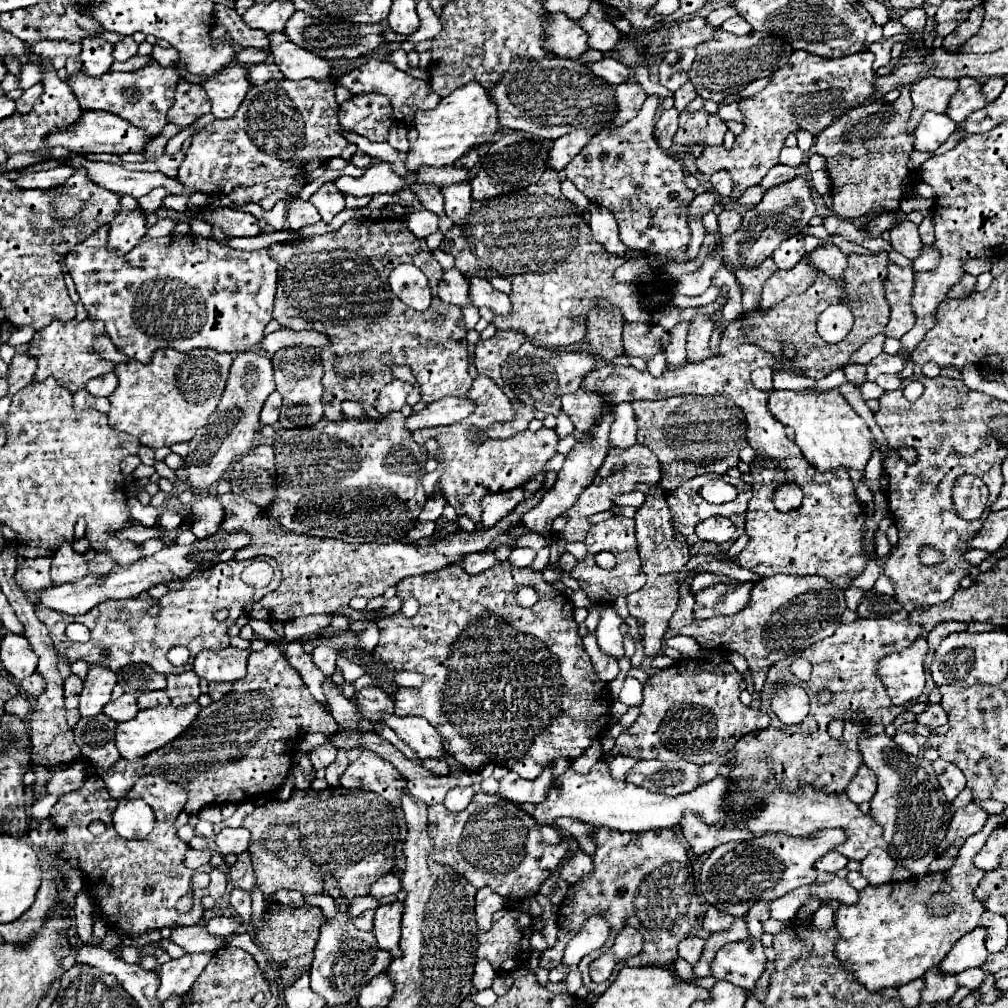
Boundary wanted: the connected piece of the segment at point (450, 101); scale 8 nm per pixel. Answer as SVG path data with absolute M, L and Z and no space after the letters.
M476 82L456 88L452 94L442 98L440 104L432 110L426 110L426 112L418 110L414 114L412 128L418 132L418 138L414 144L410 144L410 150L404 160L410 172L418 172L424 166L432 166L432 168L450 166L466 150L482 146L494 134L500 132L500 126L496 122L496 106L488 102L488 90L484 90Z

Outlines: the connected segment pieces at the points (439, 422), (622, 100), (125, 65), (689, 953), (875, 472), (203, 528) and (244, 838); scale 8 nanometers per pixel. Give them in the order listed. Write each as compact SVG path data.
M446 396L440 398L434 404L428 404L422 412L414 412L410 418L406 418L404 428L414 432L420 428L434 428L434 426L450 426L466 418L468 414L474 412L476 406L468 402L468 398L454 398Z
M620 84L616 88L616 98L618 98L618 112L616 118L612 120L612 126L622 126L624 122L632 120L638 110L642 108L646 100L646 90L642 90L640 84Z
M136 54L136 56L132 56L132 58L130 58L130 60L126 60L126 62L114 62L110 70L132 72L132 70L138 70L138 68L142 68L142 66L146 66L146 64L152 64L152 58L144 58L144 56Z
M684 938L678 946L678 954L680 958L684 958L688 964L696 964L700 954L704 950L704 940L702 938Z
M876 442L876 446L872 452L872 458L870 458L864 471L864 475L867 479L866 484L874 495L881 492L880 478L883 472L881 461L882 458L879 451L879 444Z
M206 494L192 506L190 530L196 534L198 540L204 540L204 538L212 536L214 532L218 532L222 518L224 518L224 510L220 506L218 496Z
M224 828L216 838L214 846L222 854L242 854L248 850L250 832L246 828Z

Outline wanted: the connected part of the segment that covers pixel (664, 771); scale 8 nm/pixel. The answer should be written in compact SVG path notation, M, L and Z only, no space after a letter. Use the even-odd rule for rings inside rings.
M640 760L626 774L626 782L642 786L650 792L678 796L690 792L696 786L698 778L696 764L690 762L660 762L660 760Z

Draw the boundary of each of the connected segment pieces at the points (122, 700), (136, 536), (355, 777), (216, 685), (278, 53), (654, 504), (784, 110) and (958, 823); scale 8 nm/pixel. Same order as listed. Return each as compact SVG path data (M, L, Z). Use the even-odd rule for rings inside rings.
M124 694L120 696L118 700L110 700L106 706L104 706L104 714L116 722L124 722L124 720L130 720L134 718L138 712L138 706L136 706L136 698L130 696L130 694Z
M134 524L128 530L120 530L120 534L116 534L116 536L124 538L124 540L132 540L136 544L142 544L142 542L146 542L150 538L162 538L162 530L156 528L156 526L154 528L146 528L142 524Z
M364 750L358 760L354 760L346 772L340 776L340 786L346 790L370 790L378 792L386 802L390 802L400 816L400 840L406 838L404 812L400 808L400 798L406 790L406 778L388 762L370 750Z
M210 682L208 684L208 696L212 698L212 700L220 700L224 694L228 694L228 688L232 688L232 684L220 684L220 682Z
M270 34L270 52L274 56L276 66L288 80L300 80L300 78L314 78L314 80L330 80L336 84L336 101L338 104L344 102L344 98L351 93L340 84L336 68L330 60L320 58L294 42L286 38L286 34Z
M654 486L650 494L646 494L646 500L642 506L636 508L636 540L638 540L638 552L642 558L642 570L646 574L646 584L642 590L628 594L626 604L630 616L644 622L644 654L656 656L662 650L662 636L668 628L668 620L672 618L672 612L678 604L678 572L686 566L690 560L690 550L686 538L672 530L670 524L670 512L666 504L666 492L662 486Z
M796 50L786 66L772 72L764 90L738 100L738 108L744 116L744 132L736 136L736 142L730 150L724 146L706 146L697 159L698 170L711 176L715 170L715 158L718 158L716 170L730 172L730 178L736 182L732 198L738 198L748 186L760 184L766 172L778 164L778 156L788 134L808 130L816 136L820 130L840 118L840 114L846 114L850 108L870 100L874 94L872 80L876 76L872 62L872 52L858 52L852 56L828 60L804 50Z
M976 802L956 810L956 814L952 816L952 822L948 826L946 838L938 846L938 854L948 856L948 858L956 858L958 850L962 848L966 838L980 832L984 828L986 820L988 820L988 812L984 808L980 808Z

